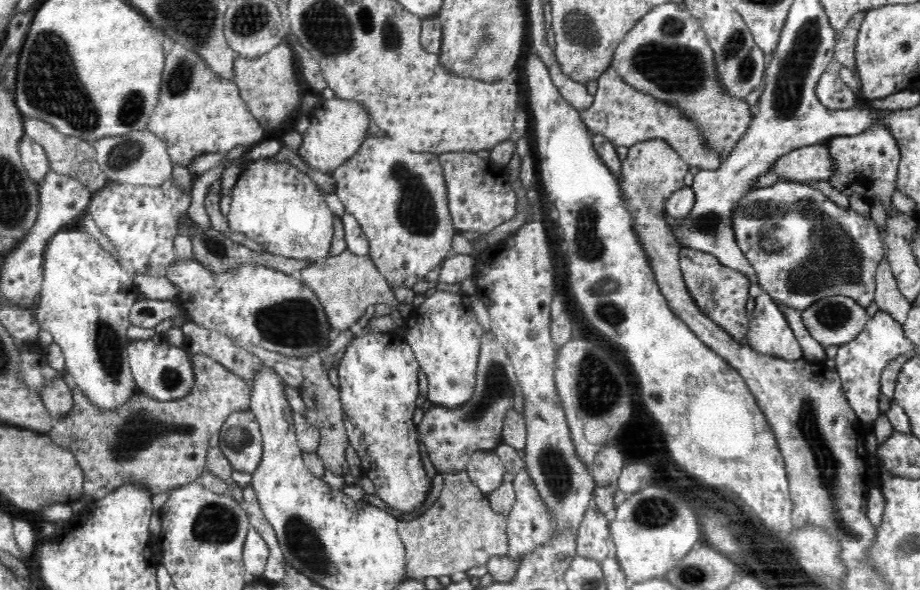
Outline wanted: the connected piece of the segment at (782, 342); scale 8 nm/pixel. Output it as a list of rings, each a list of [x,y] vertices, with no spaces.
[[[762,291],[750,306],[747,345],[760,354],[775,355],[776,358],[798,360],[803,357],[799,339],[795,337],[786,315],[766,291]]]

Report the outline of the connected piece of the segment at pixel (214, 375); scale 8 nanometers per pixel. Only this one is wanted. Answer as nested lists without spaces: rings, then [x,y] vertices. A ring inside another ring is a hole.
[[[186,320],[180,328],[184,335],[182,346],[191,354],[204,354],[204,398],[198,398],[198,394],[202,394],[200,390],[191,390],[184,398],[168,402],[136,392],[136,398],[132,398],[132,402],[128,402],[124,410],[114,409],[112,414],[104,414],[104,409],[96,410],[96,405],[90,403],[84,393],[80,394],[80,390],[76,390],[76,384],[70,383],[73,398],[71,411],[59,418],[46,434],[51,437],[52,442],[68,449],[75,456],[83,470],[84,495],[101,499],[121,486],[138,484],[154,495],[198,482],[201,474],[206,472],[210,436],[221,430],[230,414],[249,408],[252,394],[250,384],[263,364],[260,358],[234,345],[231,338],[198,326],[192,320]]]

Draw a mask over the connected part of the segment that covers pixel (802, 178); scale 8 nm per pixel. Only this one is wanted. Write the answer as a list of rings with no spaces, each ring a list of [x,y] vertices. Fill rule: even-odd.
[[[827,141],[804,146],[788,152],[784,158],[780,158],[776,165],[772,165],[772,174],[782,177],[782,180],[793,181],[808,185],[811,181],[826,181],[836,174],[836,165],[832,161],[832,155],[826,146]]]

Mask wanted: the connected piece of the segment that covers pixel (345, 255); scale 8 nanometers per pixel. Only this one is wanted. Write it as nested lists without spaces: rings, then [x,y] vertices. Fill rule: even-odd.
[[[346,249],[336,256],[328,257],[322,265],[308,265],[296,274],[320,299],[335,334],[357,327],[358,319],[370,304],[390,304],[396,308],[399,302],[393,294],[388,280],[380,274],[375,262],[368,256],[360,256]]]

